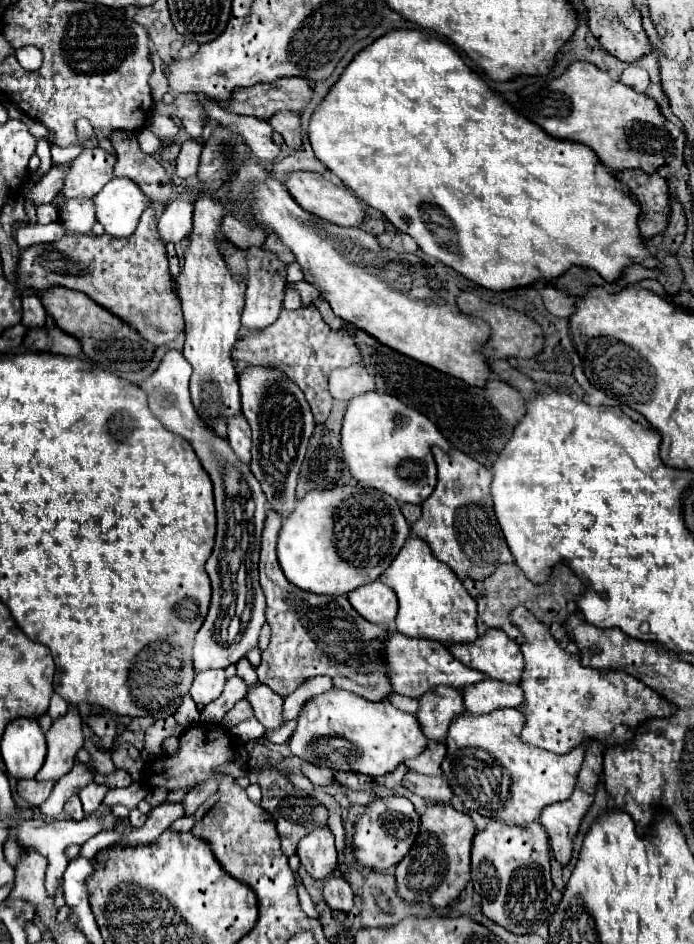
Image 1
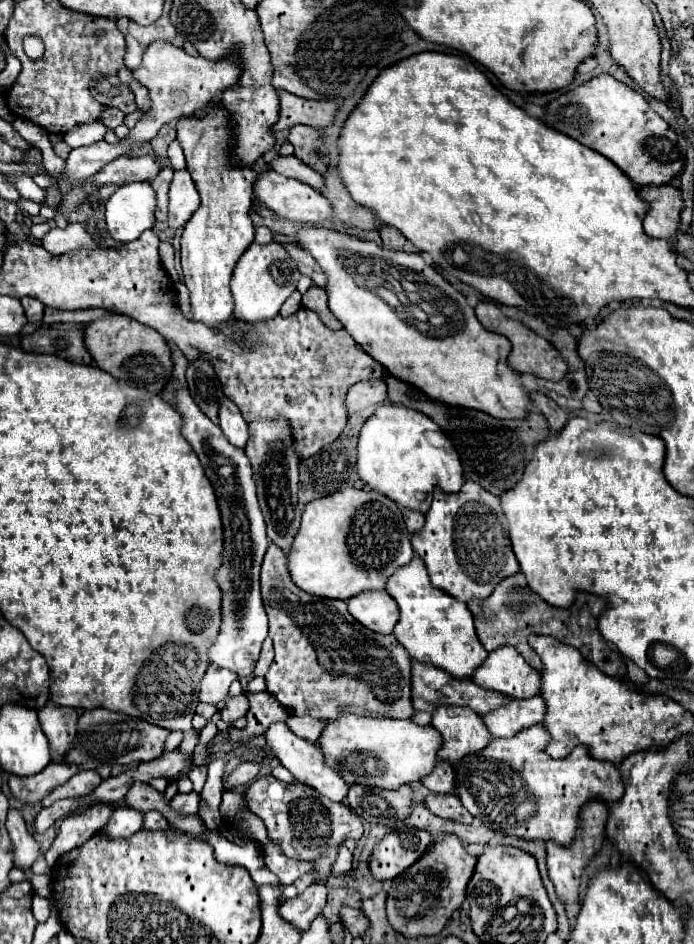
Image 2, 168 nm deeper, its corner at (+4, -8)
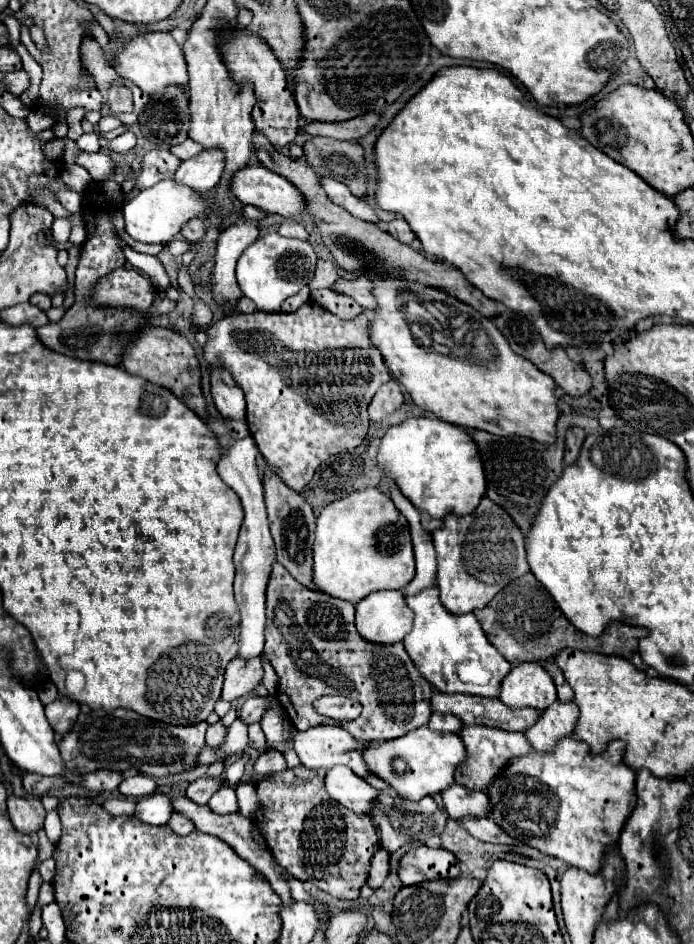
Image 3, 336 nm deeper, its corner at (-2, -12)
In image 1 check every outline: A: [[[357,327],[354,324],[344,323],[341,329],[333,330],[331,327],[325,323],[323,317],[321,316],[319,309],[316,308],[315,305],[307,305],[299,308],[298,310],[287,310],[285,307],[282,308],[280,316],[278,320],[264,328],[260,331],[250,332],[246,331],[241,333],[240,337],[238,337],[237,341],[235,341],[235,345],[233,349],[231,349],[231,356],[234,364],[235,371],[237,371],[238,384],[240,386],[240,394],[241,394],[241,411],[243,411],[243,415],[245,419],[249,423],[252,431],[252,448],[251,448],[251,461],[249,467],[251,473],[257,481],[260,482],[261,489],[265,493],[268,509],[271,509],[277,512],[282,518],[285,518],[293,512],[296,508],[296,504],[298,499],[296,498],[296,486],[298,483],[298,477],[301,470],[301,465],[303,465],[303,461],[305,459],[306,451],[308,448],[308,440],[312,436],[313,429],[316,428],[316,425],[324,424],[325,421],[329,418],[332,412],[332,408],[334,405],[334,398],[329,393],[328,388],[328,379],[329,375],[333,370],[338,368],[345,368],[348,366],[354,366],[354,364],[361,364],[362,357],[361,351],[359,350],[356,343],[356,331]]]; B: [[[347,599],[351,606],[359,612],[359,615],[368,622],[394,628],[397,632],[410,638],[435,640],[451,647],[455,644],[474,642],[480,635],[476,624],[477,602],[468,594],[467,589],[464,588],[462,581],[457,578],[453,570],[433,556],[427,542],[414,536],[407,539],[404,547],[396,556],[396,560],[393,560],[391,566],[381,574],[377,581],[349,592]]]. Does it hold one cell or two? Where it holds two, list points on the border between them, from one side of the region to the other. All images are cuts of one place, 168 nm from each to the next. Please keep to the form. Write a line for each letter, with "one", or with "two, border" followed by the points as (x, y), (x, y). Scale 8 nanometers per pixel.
A: two, border (239, 375), (250, 365), (270, 367), (282, 371), (300, 389), (316, 424)
B: two, border (378, 580), (385, 583), (397, 599), (397, 613), (393, 620), (393, 627)

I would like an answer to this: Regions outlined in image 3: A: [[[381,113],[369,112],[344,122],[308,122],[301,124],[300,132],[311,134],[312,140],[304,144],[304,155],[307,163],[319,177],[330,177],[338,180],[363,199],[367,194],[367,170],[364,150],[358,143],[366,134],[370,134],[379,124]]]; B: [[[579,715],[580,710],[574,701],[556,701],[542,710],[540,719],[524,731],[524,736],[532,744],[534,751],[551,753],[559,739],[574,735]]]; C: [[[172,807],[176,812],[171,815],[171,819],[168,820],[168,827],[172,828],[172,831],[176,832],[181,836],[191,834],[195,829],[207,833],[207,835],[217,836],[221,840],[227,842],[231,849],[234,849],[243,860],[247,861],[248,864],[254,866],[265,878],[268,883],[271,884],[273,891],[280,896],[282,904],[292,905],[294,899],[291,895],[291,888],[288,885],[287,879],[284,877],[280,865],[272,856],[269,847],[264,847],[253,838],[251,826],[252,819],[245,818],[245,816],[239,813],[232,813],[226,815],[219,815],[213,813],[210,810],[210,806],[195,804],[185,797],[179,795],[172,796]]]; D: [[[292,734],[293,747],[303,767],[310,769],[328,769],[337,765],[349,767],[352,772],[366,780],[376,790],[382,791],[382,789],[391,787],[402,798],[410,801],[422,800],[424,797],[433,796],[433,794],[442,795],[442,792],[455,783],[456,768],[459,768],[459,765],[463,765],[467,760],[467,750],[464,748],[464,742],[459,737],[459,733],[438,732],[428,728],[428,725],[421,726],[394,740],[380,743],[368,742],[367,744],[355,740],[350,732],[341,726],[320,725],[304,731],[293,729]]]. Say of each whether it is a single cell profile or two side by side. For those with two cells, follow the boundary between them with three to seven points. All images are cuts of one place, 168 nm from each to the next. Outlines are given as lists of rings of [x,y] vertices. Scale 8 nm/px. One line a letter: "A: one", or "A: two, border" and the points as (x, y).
A: two, border (313, 137), (327, 136), (340, 140), (357, 141)
B: one
C: two, border (176, 812), (184, 814), (196, 828)
D: two, border (366, 744), (363, 749), (363, 758), (366, 765), (389, 787)

